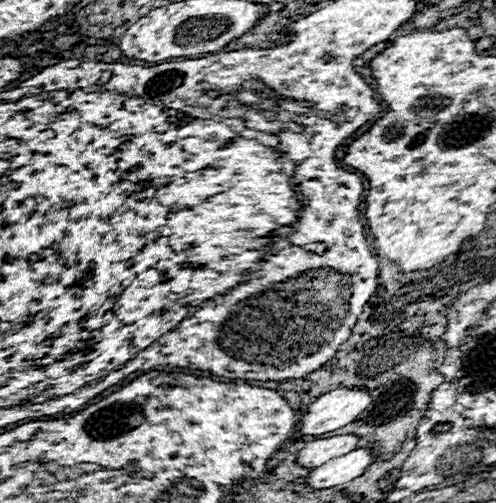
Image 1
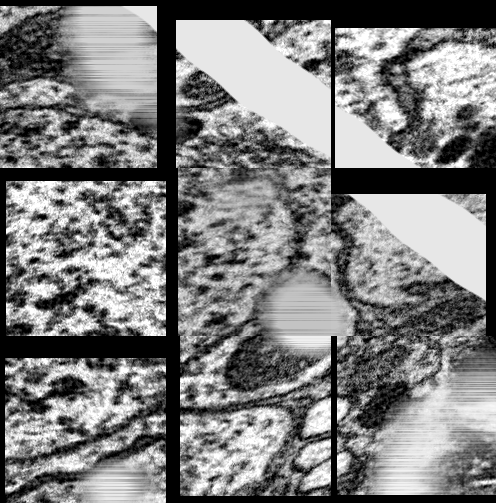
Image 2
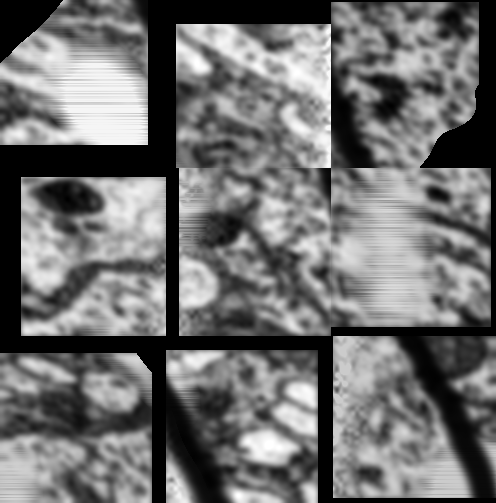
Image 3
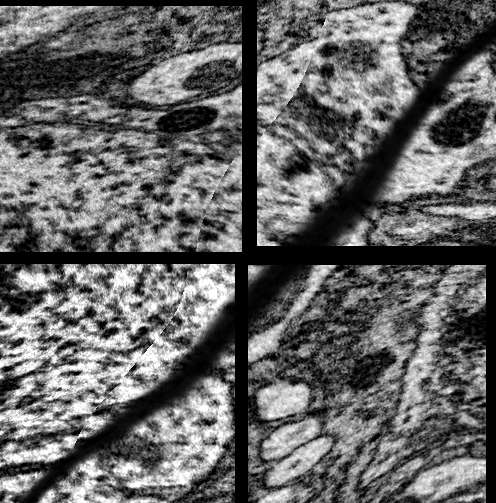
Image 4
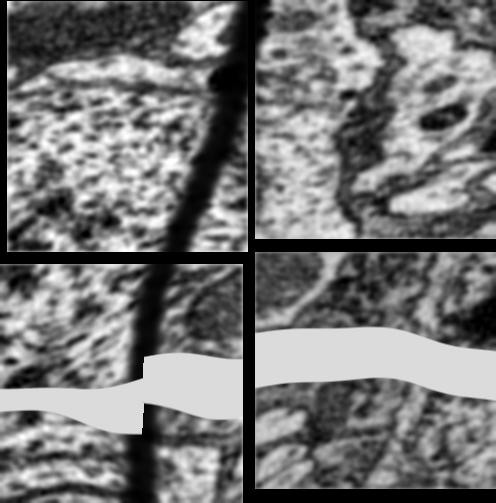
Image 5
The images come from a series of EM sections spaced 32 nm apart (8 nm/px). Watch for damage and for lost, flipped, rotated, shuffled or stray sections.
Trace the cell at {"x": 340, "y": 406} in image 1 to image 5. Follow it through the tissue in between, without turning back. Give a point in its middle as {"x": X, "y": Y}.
{"x": 277, "y": 424}

